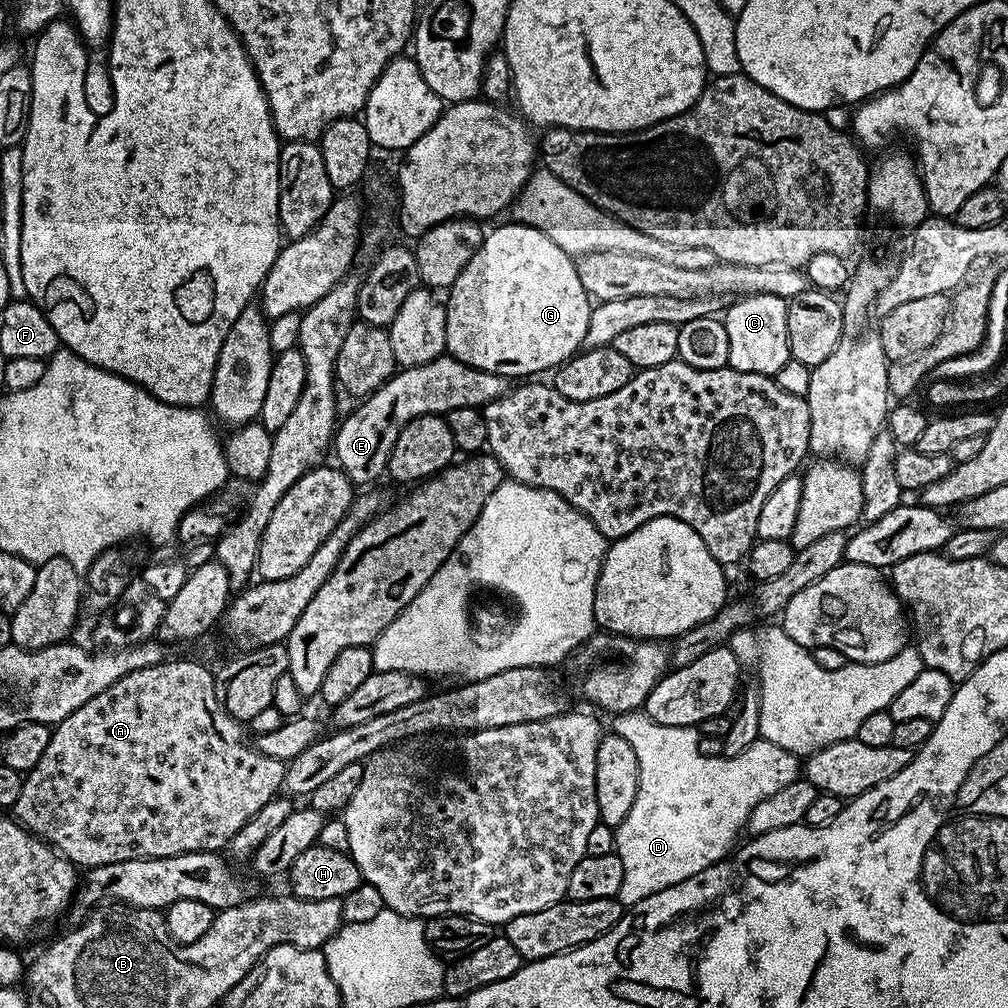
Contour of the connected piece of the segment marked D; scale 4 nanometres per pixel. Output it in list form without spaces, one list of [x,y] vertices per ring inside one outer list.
[[[643,710],[618,712],[611,720],[611,731],[626,738],[638,758],[638,794],[634,806],[630,806],[630,814],[614,830],[615,853],[622,858],[622,886],[616,899],[625,906],[642,902],[642,898],[650,898],[650,894],[658,894],[658,890],[666,890],[678,882],[686,882],[686,878],[694,878],[694,874],[725,859],[741,839],[740,832],[742,836],[754,806],[802,776],[801,757],[763,738],[746,746],[742,754],[704,756],[700,749],[701,734],[695,727],[662,726],[662,722],[654,722]]]

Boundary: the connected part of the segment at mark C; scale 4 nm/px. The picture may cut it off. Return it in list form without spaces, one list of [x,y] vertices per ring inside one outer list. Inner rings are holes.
[[[774,294],[740,296],[723,313],[726,338],[730,338],[730,358],[728,367],[739,372],[753,372],[763,376],[775,377],[776,372],[790,364],[788,354],[788,335],[786,334],[786,314],[788,300]]]

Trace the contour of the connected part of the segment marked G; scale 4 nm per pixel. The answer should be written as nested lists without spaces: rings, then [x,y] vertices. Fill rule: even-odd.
[[[511,222],[489,231],[462,274],[446,292],[447,355],[478,370],[509,378],[532,378],[535,372],[555,370],[581,351],[594,307],[578,278],[576,260],[560,249],[542,230]]]

